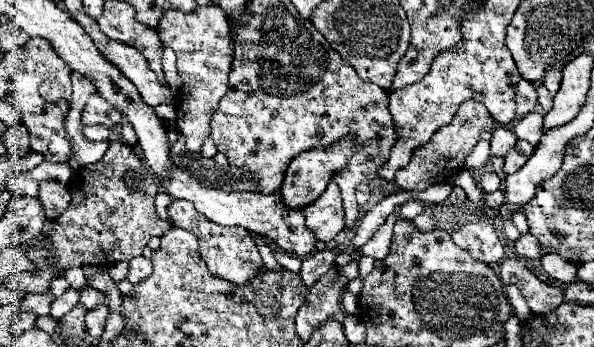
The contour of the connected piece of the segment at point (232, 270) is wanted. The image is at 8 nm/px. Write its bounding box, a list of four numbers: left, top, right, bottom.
[167,200,265,286]

